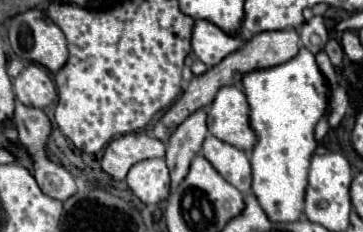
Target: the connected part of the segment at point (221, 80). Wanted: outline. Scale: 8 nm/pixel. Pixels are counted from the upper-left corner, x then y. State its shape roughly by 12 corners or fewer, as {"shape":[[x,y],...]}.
{"shape":[[275,30],[251,36],[243,48],[193,76],[161,116],[153,136],[167,142],[221,86],[245,72],[295,58],[299,34]]}

